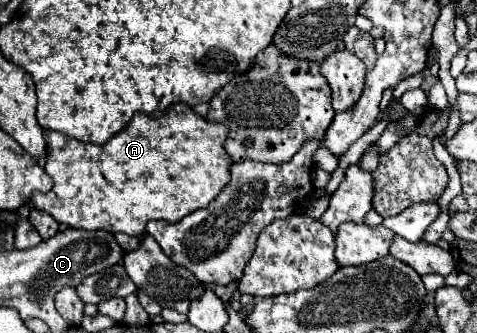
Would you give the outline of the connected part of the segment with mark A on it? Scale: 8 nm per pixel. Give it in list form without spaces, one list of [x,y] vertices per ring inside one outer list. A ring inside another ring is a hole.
[[[186,103],[172,105],[160,119],[136,115],[120,135],[112,137],[104,145],[82,143],[62,133],[48,131],[48,155],[44,169],[54,179],[54,187],[48,193],[34,193],[30,203],[34,207],[38,205],[40,211],[50,213],[58,223],[66,223],[76,229],[104,229],[110,233],[142,237],[150,221],[164,219],[168,223],[176,223],[192,211],[208,207],[224,185],[228,185],[232,159],[228,159],[228,153],[224,151],[224,139],[228,139],[224,123],[208,123],[206,117],[198,115]]]

